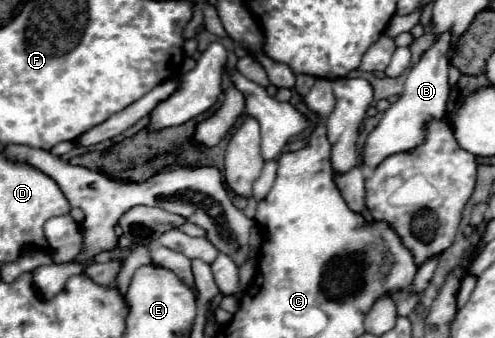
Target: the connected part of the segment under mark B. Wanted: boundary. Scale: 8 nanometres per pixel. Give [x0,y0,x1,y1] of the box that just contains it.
[361,34,449,170]

